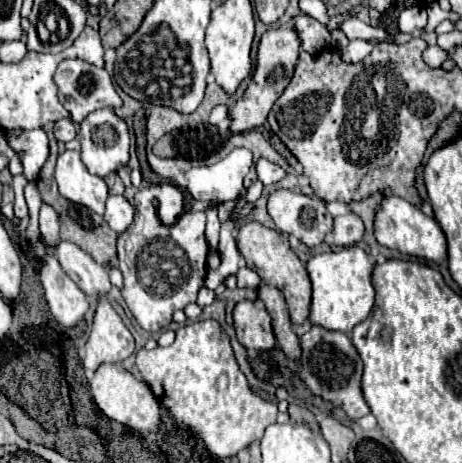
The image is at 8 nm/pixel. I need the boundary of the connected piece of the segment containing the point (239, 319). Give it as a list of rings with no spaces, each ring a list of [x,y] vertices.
[[[242,300],[234,308],[234,326],[240,344],[248,350],[268,352],[276,346],[276,336],[272,332],[272,320],[266,308]]]

